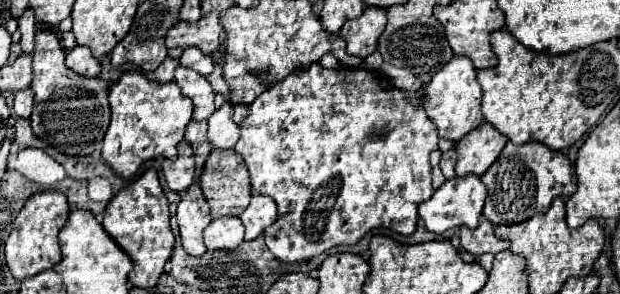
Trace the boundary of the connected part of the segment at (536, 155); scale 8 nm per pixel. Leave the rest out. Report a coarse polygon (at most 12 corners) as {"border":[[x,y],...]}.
{"border":[[508,141],[484,217],[520,223],[576,191],[566,155]]}

